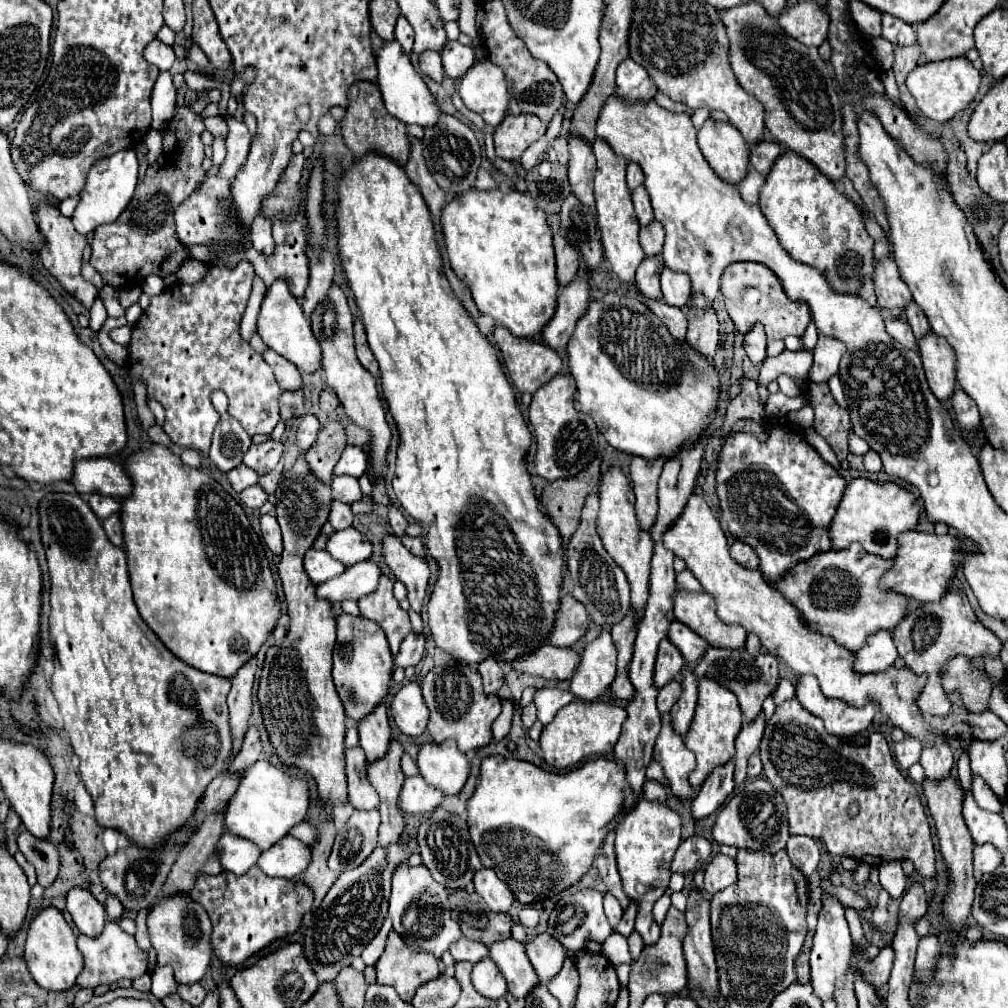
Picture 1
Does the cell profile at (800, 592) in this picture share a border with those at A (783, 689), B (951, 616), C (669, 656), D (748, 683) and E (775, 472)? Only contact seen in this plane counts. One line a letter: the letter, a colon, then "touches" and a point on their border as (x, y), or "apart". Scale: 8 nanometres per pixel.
A: apart
B: touches (899, 622)
C: apart
D: apart
E: touches (800, 562)

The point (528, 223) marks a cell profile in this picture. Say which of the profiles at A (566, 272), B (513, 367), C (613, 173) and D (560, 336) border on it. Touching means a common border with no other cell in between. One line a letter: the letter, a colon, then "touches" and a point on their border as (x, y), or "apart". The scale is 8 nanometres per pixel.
A: touches (555, 259)
B: touches (511, 332)
C: apart
D: touches (554, 310)

